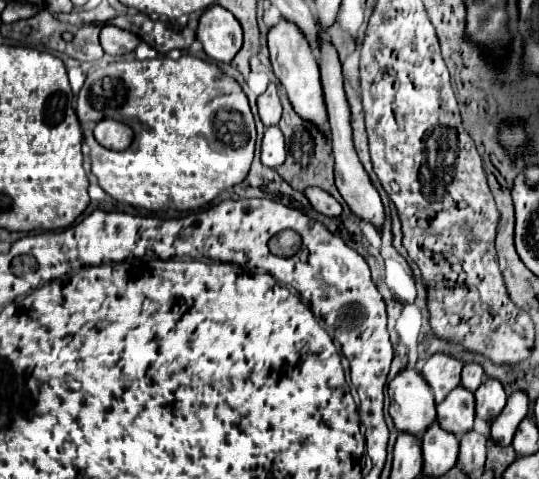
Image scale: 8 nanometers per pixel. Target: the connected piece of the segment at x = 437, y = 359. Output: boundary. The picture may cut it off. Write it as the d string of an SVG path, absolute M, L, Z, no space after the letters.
M435 353L427 359L421 373L429 381L435 393L435 403L439 405L449 391L453 391L457 385L461 385L461 371L465 363L447 355L447 353Z

